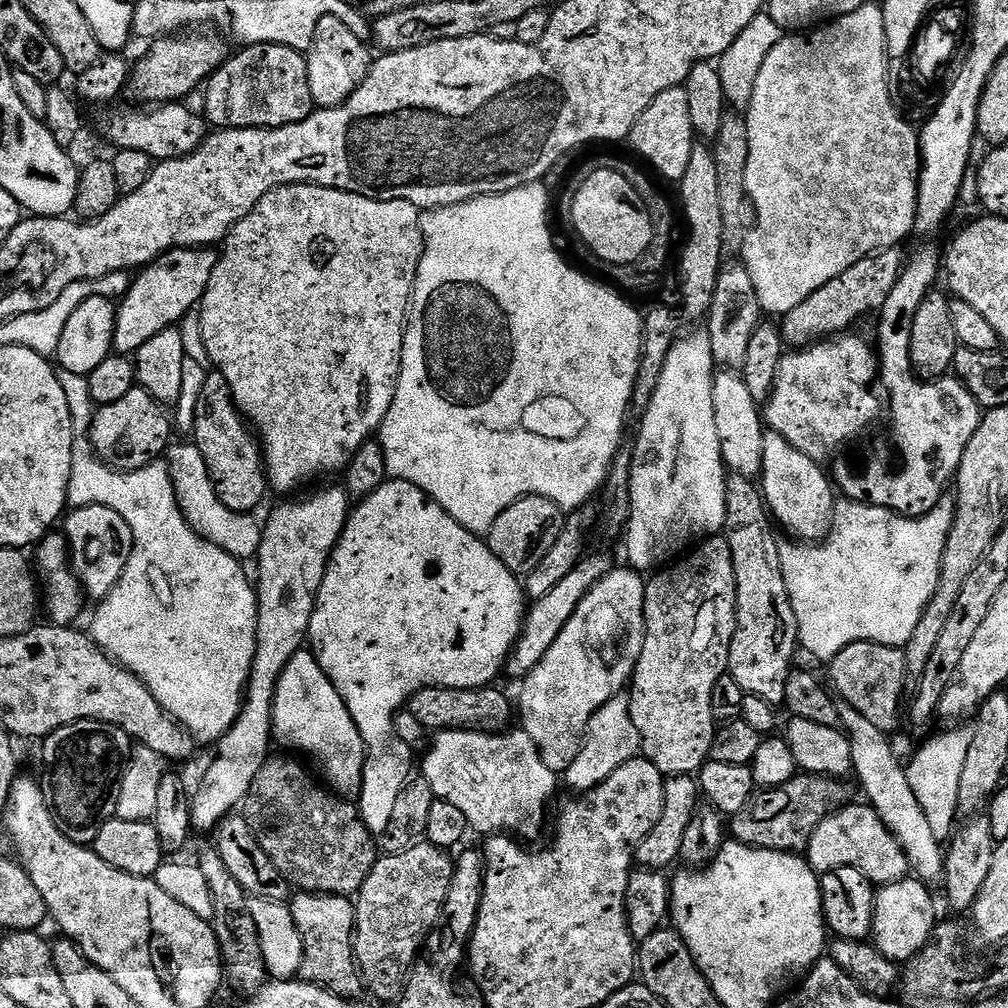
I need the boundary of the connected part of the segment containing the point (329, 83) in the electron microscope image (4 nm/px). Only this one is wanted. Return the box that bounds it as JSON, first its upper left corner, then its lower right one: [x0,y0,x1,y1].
[307,18,374,109]

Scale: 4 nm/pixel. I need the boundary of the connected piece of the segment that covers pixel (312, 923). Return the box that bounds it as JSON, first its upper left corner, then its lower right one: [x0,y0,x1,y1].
[290,891,365,1000]

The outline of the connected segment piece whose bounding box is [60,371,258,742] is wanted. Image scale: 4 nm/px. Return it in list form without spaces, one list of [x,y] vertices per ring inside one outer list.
[[[60,372],[62,391],[70,402],[72,429],[77,434],[72,447],[72,473],[68,483],[68,504],[87,508],[90,504],[106,506],[122,518],[132,531],[130,562],[122,578],[99,605],[100,612],[112,619],[112,637],[102,647],[116,663],[134,673],[154,694],[164,711],[183,724],[197,741],[215,742],[234,726],[241,715],[248,679],[256,653],[258,606],[253,581],[244,573],[245,565],[202,537],[188,524],[172,485],[172,474],[163,463],[149,464],[137,472],[121,472],[108,467],[94,454],[88,435],[92,430],[94,405],[87,376]]]

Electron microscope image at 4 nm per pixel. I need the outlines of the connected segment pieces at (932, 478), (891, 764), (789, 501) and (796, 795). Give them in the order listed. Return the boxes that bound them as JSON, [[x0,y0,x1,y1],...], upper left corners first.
[[834,245,982,516],[840,703,945,882],[762,431,838,542],[731,774,854,853]]

